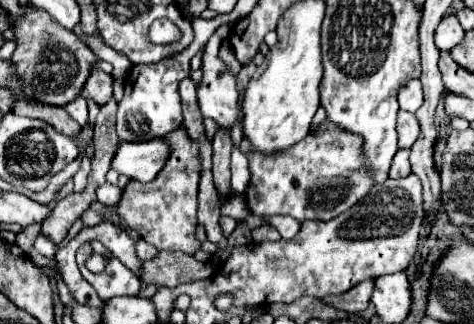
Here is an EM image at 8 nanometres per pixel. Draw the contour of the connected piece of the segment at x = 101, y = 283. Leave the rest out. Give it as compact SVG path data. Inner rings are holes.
M82 245L78 255L76 255L76 263L78 269L82 273L82 277L98 291L98 297L104 299L112 299L118 295L136 295L140 291L140 277L134 275L128 267L124 267L118 259L110 257L110 265L106 267L104 273L90 273L86 269L86 259L90 257L90 245Z

